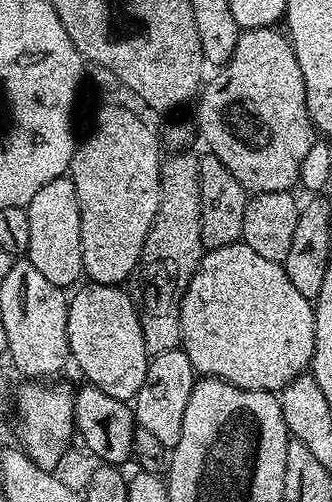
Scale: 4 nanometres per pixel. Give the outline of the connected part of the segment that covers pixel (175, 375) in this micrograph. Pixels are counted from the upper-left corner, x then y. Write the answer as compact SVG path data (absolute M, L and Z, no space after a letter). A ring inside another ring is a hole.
M168 351L150 358L143 389L139 389L131 406L136 426L148 429L164 449L179 445L179 436L183 434L183 413L187 413L187 401L191 401L194 382L195 372L185 351Z

